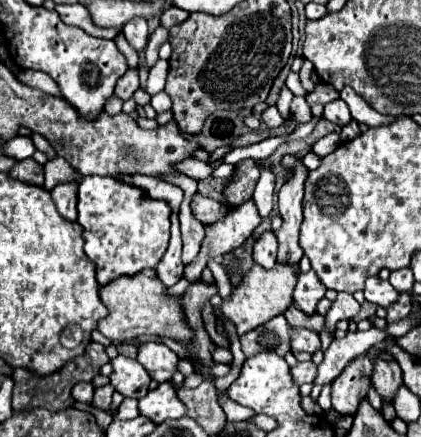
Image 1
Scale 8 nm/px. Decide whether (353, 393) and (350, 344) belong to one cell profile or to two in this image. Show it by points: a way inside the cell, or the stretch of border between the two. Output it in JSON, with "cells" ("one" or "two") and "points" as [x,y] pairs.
{"cells":"two","points":[[331,383],[345,370],[345,367],[348,366],[348,364],[351,361],[353,361],[353,359],[362,358],[362,356],[364,356]]}

